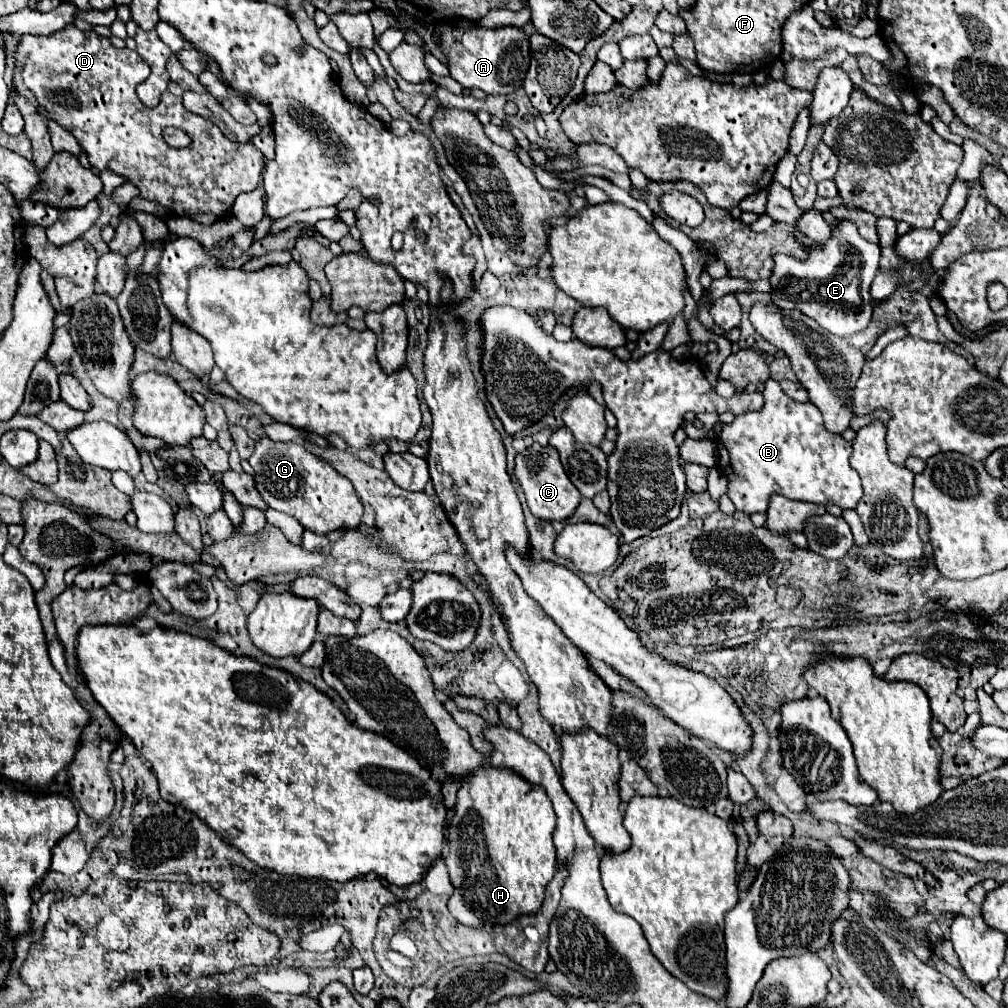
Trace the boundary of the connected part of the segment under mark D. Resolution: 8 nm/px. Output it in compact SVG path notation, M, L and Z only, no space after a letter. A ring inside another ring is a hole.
M69 24L49 36L23 34L19 38L17 50L13 52L13 58L13 88L19 96L27 98L27 102L31 102L35 110L49 120L57 122L59 126L65 126L65 130L69 130L77 138L79 146L89 158L89 164L95 170L113 170L129 178L129 182L139 188L143 198L165 206L175 216L191 216L201 224L213 224L219 218L229 216L229 208L241 192L251 192L257 188L265 168L265 158L251 142L239 144L229 140L217 124L199 114L187 112L183 108L181 96L173 96L171 92L165 92L161 96L159 106L155 108L145 106L137 98L135 86L147 80L151 68L135 50L117 50L109 42L109 38L97 36L93 30L83 32L77 26ZM165 126L185 130L193 138L191 146L171 148L161 134Z

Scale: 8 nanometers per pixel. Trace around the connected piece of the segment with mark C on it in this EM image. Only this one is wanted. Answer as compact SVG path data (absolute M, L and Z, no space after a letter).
M533 442L533 446L519 452L515 458L515 478L523 486L529 510L541 520L563 522L565 518L569 518L575 512L577 504L581 502L581 494L573 486L573 482L567 478L563 466L561 466L559 454L557 454L557 450L553 450L553 446L541 446L541 444Z

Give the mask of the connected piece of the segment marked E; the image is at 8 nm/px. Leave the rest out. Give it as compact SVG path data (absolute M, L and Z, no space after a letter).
M851 220L833 226L833 238L819 248L809 246L809 258L797 260L787 254L773 256L771 300L779 308L795 308L837 336L849 336L869 326L873 306L869 286L879 270L879 244L863 240Z

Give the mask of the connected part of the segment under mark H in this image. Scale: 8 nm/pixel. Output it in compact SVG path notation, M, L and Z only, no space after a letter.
M485 764L479 766L477 770L473 770L469 776L465 776L459 794L457 794L457 804L455 804L455 816L449 822L449 830L447 830L447 848L445 848L445 864L449 870L449 878L455 886L455 892L449 900L449 910L453 914L453 918L457 918L461 924L465 926L505 926L509 922L513 922L513 918L517 918L519 914L535 914L545 898L545 888L549 884L549 880L555 874L555 866L557 866L557 850L553 844L553 830L557 828L557 816L553 814L553 806L549 802L549 796L545 794L545 790L541 790L539 786L529 786L529 782L525 782L525 778L517 778L517 774L513 774L513 770L497 770L497 766Z

